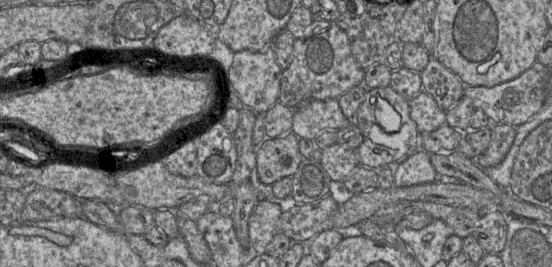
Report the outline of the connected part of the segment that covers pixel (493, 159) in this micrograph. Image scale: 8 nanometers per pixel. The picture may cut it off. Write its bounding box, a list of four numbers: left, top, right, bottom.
[472,124,516,170]

